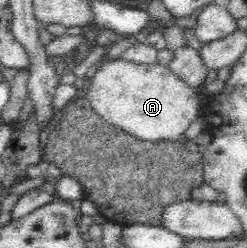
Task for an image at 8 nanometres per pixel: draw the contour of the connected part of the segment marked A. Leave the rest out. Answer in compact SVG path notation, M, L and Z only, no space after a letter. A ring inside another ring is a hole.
M110 55L90 73L90 87L84 96L93 112L129 135L143 141L175 141L181 139L198 119L201 108L196 91L169 69L158 63L136 65L119 61Z

